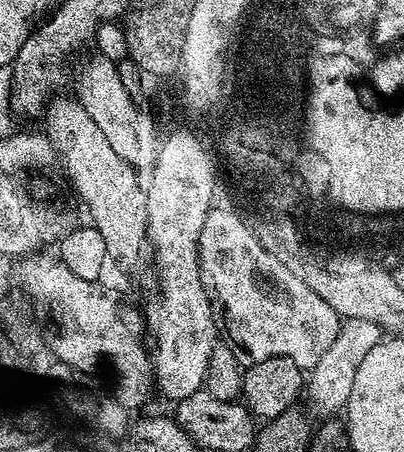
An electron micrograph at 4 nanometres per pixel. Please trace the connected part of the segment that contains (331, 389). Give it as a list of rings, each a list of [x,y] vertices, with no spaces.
[[[347,317],[338,327],[338,334],[316,362],[316,366],[308,370],[304,386],[304,400],[307,400],[307,413],[315,419],[322,420],[335,415],[345,407],[348,394],[351,393],[355,372],[363,360],[363,356],[372,350],[372,346],[382,339],[381,328],[368,319]]]

